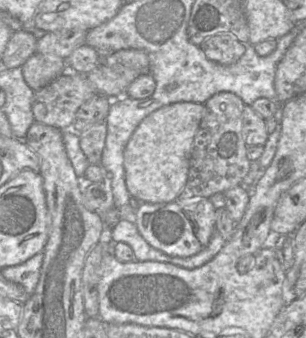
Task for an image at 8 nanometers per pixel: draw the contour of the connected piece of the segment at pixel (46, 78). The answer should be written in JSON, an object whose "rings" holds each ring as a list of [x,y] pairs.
{"rings":[[[35,52],[23,64],[25,82],[34,90],[40,90],[63,75],[65,59]]]}

